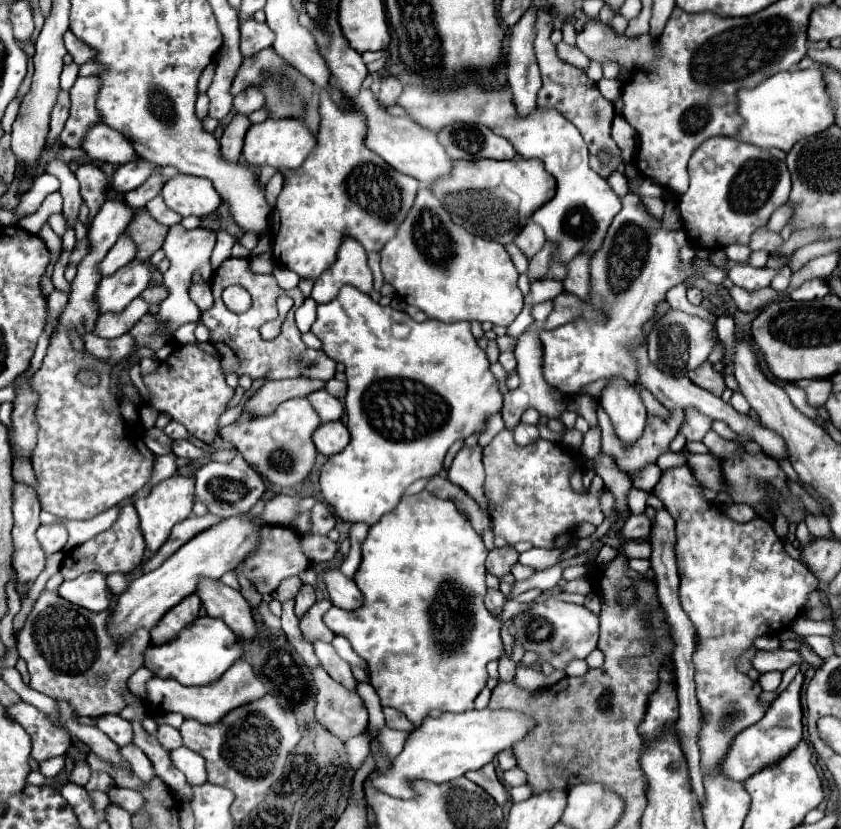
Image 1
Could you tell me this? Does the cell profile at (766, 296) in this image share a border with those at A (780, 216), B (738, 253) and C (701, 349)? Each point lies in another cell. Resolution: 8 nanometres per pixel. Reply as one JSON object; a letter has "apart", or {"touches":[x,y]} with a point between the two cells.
{"A":"apart","B":"apart","C":"apart"}

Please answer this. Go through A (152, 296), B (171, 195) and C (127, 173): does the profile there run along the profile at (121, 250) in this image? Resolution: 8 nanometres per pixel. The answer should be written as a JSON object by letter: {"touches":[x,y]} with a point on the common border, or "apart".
{"A":"apart","B":"apart","C":"apart"}

